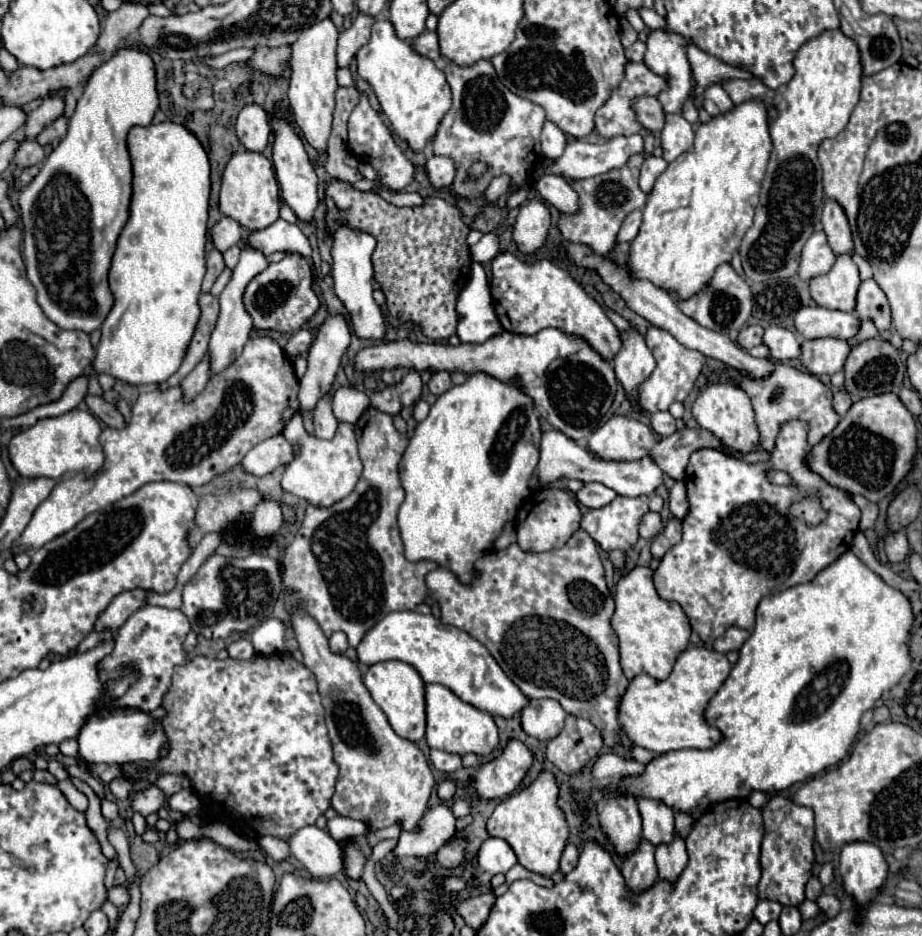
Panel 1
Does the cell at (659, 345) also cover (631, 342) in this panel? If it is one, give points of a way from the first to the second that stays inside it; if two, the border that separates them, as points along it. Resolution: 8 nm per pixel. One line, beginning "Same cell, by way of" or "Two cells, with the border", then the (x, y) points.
Two cells, with the border (644, 384), (644, 381), (647, 381), (648, 377), (652, 376), (654, 369), (656, 369), (656, 360), (650, 348), (646, 345), (645, 337)

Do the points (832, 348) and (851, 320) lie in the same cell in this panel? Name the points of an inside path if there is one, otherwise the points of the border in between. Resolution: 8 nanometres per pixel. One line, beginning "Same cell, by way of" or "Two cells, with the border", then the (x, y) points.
Two cells, with the border (801, 339), (812, 340), (823, 338), (838, 338), (847, 340)

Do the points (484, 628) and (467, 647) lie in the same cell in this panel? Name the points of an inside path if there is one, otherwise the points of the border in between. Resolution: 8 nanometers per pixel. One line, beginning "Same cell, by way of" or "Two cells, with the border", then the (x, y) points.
Two cells, with the border (440, 618), (444, 625), (453, 625), (484, 645), (490, 652), (490, 655), (494, 657), (496, 663), (500, 665), (504, 673), (512, 680)

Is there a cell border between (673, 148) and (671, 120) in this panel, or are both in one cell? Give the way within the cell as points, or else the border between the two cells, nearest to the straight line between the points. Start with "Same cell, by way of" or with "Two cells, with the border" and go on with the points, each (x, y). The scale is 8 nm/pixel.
Same cell, by way of (670, 134)

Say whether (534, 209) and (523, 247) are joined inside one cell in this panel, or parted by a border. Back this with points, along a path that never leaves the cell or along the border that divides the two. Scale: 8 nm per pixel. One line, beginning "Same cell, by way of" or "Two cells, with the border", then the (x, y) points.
Same cell, by way of (523, 234), (526, 247)

